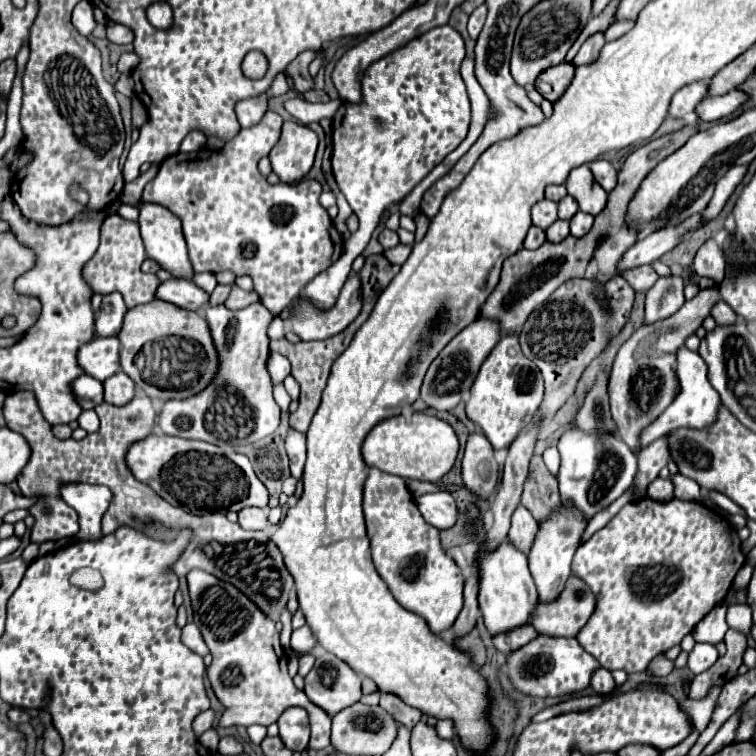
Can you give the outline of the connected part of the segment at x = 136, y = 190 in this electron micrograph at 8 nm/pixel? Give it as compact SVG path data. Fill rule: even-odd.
M152 165L150 167L150 171L146 171L146 173L142 173L138 179L134 179L132 183L126 183L124 185L124 191L122 191L122 195L120 195L120 199L124 201L124 203L128 203L128 205L138 205L140 203L140 197L142 197L142 191L144 191L144 185L156 175L156 171L158 171L158 165Z

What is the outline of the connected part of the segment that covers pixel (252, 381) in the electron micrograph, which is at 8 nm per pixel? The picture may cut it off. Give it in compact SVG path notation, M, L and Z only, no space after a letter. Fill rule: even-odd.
M222 303L208 307L206 319L212 337L216 339L216 349L220 351L220 375L216 377L216 383L204 391L204 395L194 395L192 399L182 401L166 401L160 411L160 431L184 439L226 445L244 439L240 431L242 425L248 425L246 431L250 433L256 427L258 441L280 425L280 407L272 397L272 383L266 371L266 357L270 353L268 327L274 315L262 303L254 303L238 311L232 311ZM242 419L250 419L250 423Z

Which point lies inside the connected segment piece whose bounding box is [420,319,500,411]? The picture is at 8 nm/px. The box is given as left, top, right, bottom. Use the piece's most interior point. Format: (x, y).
(447, 383)

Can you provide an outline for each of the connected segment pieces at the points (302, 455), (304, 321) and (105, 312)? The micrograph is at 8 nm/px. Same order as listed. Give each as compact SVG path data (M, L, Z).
M288 429L288 435L286 435L286 453L290 457L292 477L300 479L306 462L306 435L300 433L300 431Z
M350 277L336 303L330 309L320 309L316 307L312 301L304 299L304 297L296 297L288 307L286 307L286 321L290 323L292 331L302 339L302 341L320 341L320 339L328 339L340 331L344 331L360 313L362 309L362 291L360 291L360 279L358 277Z
M120 293L106 295L102 299L102 307L100 307L100 313L96 317L96 333L100 337L114 337L114 335L118 335L126 311L128 311L128 307L124 305Z

